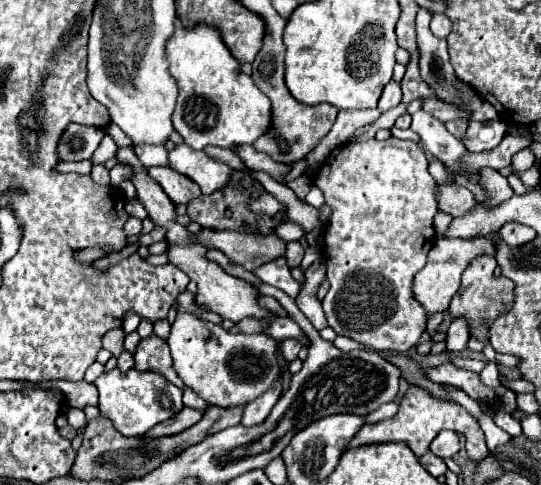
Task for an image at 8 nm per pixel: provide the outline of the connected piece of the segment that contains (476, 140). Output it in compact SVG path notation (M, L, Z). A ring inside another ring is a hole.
M496 117L492 121L470 121L464 135L464 145L468 151L488 151L494 149L506 131L504 119Z

